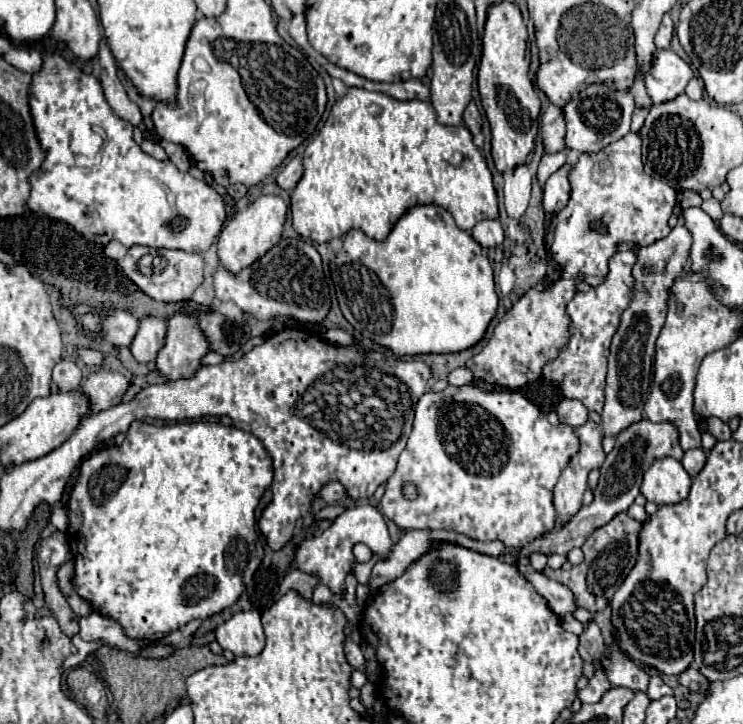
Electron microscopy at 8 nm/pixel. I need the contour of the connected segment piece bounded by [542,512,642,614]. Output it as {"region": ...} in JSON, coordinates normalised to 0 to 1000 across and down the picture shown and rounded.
{"region":[[[834,707],[832,713],[826,713],[826,718],[821,718],[818,724],[808,727],[805,732],[799,732],[791,746],[786,749],[783,760],[786,760],[786,776],[778,782],[770,782],[770,787],[743,787],[743,785],[732,785],[729,793],[764,809],[781,840],[794,843],[797,848],[805,843],[813,843],[826,818],[834,812],[834,807],[840,804],[840,798],[845,796],[848,785],[853,785],[856,771],[859,771],[859,729],[864,729],[861,721],[851,718],[843,707]]]}

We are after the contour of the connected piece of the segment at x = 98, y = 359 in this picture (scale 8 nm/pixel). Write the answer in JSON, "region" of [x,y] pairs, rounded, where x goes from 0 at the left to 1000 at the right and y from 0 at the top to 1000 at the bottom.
{"region":[[[108,478],[105,481],[105,494],[116,503],[116,506],[135,506],[140,500],[140,489],[129,481],[118,481],[118,478]]]}

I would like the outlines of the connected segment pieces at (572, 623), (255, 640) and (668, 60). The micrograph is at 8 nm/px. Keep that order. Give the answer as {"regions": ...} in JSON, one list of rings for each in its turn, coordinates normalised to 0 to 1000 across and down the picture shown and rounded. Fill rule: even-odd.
{"regions":[[[[762,848],[762,851],[756,851],[756,865],[764,870],[764,873],[773,873],[773,876],[783,876],[783,870],[786,870],[786,865],[783,865],[783,859],[778,859],[770,848]]],[[[318,845],[307,859],[291,867],[291,884],[315,906],[347,906],[358,887],[350,845]]],[[[886,69],[886,88],[880,88],[880,99],[869,108],[869,124],[880,144],[891,144],[921,130],[931,105],[929,91],[913,75],[904,69]]]]}

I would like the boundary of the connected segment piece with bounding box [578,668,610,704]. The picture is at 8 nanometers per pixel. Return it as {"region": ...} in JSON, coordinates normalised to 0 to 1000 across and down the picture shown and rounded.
{"region":[[[805,923],[802,931],[794,936],[791,948],[783,956],[778,956],[778,964],[781,964],[783,972],[805,970],[818,950],[821,950],[821,945],[816,945],[816,934],[810,934],[810,923]]]}

